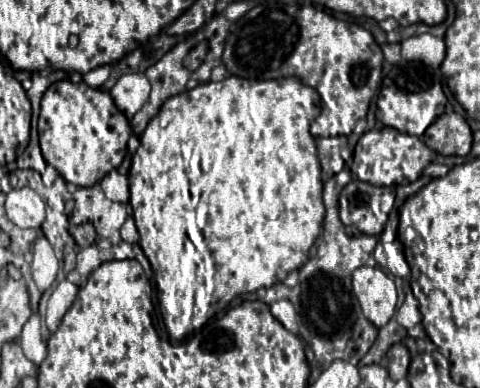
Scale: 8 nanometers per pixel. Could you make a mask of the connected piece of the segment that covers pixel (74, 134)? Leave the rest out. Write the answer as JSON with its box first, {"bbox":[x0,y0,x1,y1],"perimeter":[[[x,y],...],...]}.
{"bbox":[39,79,131,187],"perimeter":[[[67,79],[53,83],[41,99],[39,115],[39,143],[45,161],[59,171],[59,175],[79,187],[91,187],[99,183],[109,171],[117,169],[127,153],[127,141],[131,137],[131,125],[127,117],[117,109],[109,91],[89,87],[87,83],[71,83]]]}

